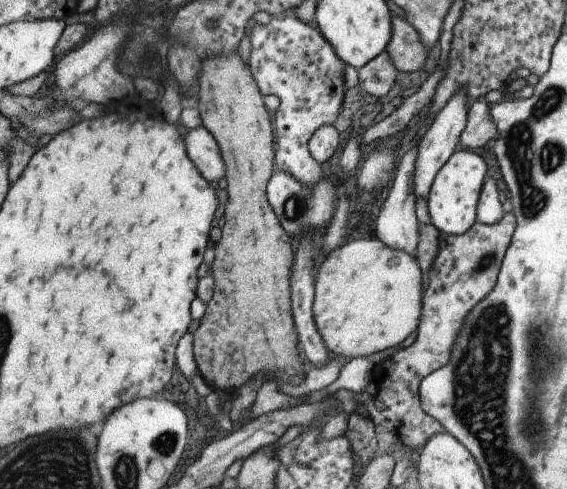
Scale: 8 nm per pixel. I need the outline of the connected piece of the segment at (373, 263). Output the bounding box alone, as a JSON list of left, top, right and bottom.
[315,236,423,359]

